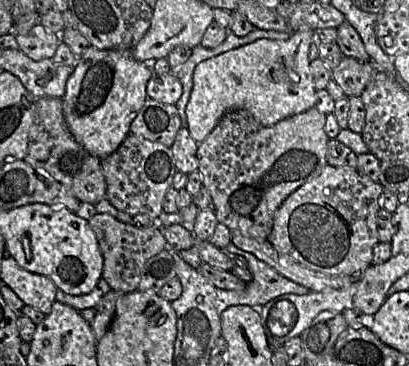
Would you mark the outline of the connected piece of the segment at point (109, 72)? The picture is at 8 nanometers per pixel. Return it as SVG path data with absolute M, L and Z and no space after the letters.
M92 45L78 57L62 98L63 114L71 134L89 154L100 160L106 158L117 150L130 133L130 125L147 99L146 86L154 73L152 64L155 61L137 61L132 49L100 50Z

